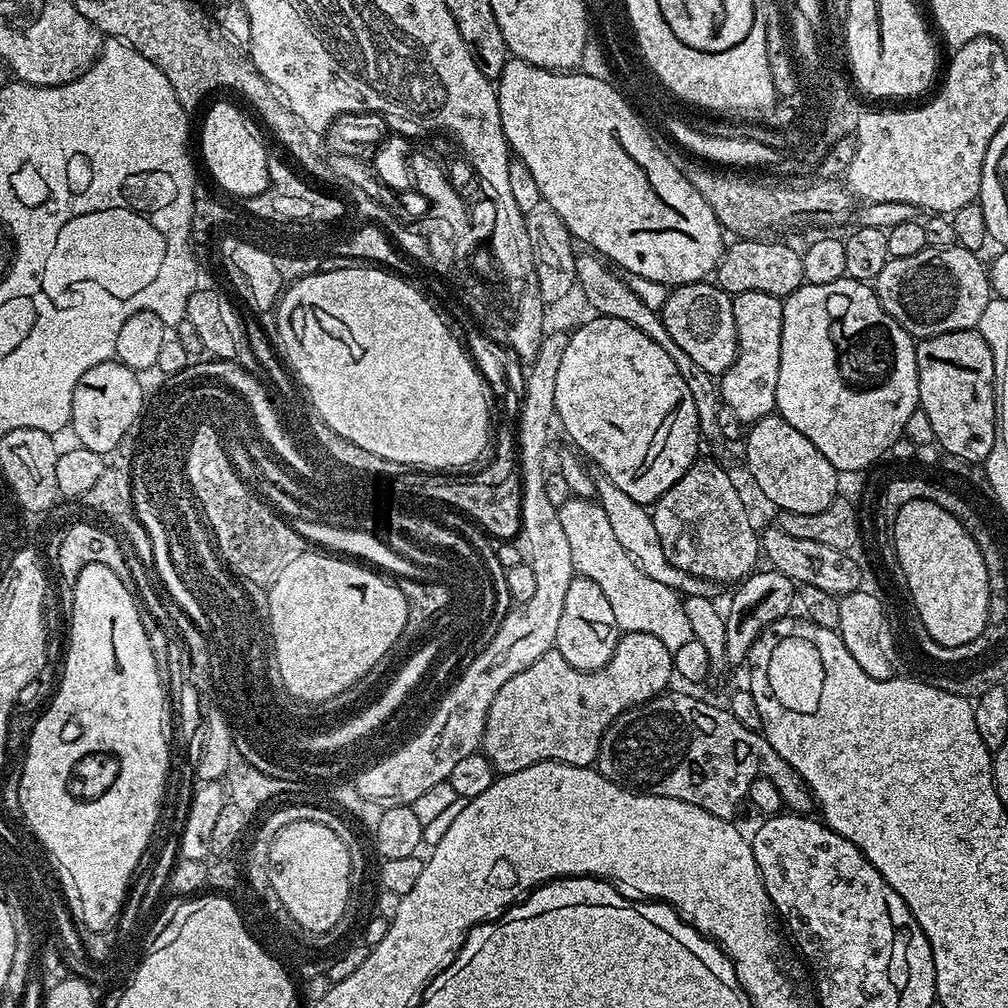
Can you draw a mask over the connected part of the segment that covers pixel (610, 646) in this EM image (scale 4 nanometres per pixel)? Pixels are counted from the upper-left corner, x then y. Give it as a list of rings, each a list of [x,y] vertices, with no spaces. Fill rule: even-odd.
[[[579,574],[573,576],[566,589],[562,618],[558,621],[555,651],[560,652],[570,666],[583,672],[593,672],[610,662],[610,654],[614,654],[614,646],[620,641],[621,635],[614,618],[614,609],[606,599],[606,594],[602,594],[598,582]]]

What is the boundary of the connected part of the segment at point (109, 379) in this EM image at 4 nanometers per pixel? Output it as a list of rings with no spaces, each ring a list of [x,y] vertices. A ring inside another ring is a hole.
[[[113,358],[86,370],[78,378],[72,395],[71,431],[76,431],[79,447],[89,448],[101,454],[113,453],[125,439],[122,426],[130,422],[131,416],[140,416],[136,407],[142,404],[144,388],[139,384],[139,375]]]

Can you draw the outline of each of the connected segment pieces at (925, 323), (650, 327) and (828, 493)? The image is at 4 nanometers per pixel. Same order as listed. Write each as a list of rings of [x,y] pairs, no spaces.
[[[959,246],[923,248],[910,258],[889,258],[874,282],[878,302],[917,341],[938,334],[975,329],[982,310],[994,299],[988,268],[977,253]]]
[[[580,254],[576,258],[576,282],[579,291],[584,291],[585,302],[593,308],[593,313],[610,318],[622,318],[626,322],[630,322],[638,330],[642,330],[642,334],[646,334],[654,342],[658,342],[658,346],[662,346],[662,350],[666,350],[666,354],[670,354],[670,358],[674,358],[674,366],[678,366],[678,374],[682,374],[682,378],[686,378],[686,386],[694,397],[694,410],[698,410],[701,433],[705,437],[719,437],[720,430],[716,411],[722,405],[722,401],[717,377],[702,370],[702,366],[698,366],[698,362],[694,362],[694,358],[690,358],[690,354],[686,354],[686,350],[682,350],[682,346],[678,346],[678,342],[674,342],[674,338],[670,338],[670,333],[666,331],[660,313],[650,310],[650,306],[646,306],[642,302],[642,298],[638,298],[638,294],[634,294],[634,290],[630,290],[627,279],[619,271],[609,267],[599,255],[587,255]]]
[[[773,414],[757,420],[747,429],[743,444],[744,456],[748,459],[745,460],[746,467],[780,512],[818,514],[818,510],[826,510],[826,506],[837,499],[838,473],[835,466],[826,462],[822,450],[818,450],[806,434],[798,434],[798,430],[794,430],[794,426],[790,426],[790,422],[780,415]]]

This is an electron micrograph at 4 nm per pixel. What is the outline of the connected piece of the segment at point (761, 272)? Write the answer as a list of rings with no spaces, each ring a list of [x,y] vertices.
[[[776,238],[733,239],[725,247],[720,265],[716,267],[714,273],[716,287],[729,294],[750,290],[758,290],[758,294],[770,294],[781,298],[794,294],[794,290],[805,284],[800,252],[788,244],[779,244],[772,239]]]

